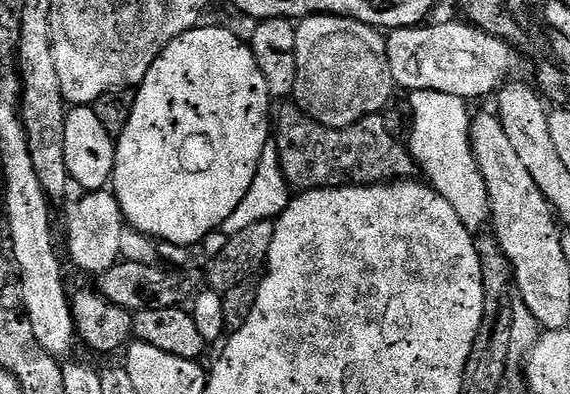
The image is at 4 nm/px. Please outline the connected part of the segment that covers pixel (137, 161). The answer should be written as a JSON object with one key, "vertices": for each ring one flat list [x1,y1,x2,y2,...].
{"vertices":[[200,25,186,31,177,41,173,41,153,61,149,73,143,78,142,83,137,88,135,96,135,108,133,117,129,117,129,125,121,132,117,139,115,148,115,173,113,176,113,193,119,199,119,204,123,210,123,218,132,228,135,227,140,236,150,237,155,241,164,241,166,243,177,244,180,247,188,249,194,248,193,245,202,244,207,235,220,230,226,224,227,218,241,205,245,193,253,185,255,174,258,171,259,162,262,154,269,146,269,140,273,135,273,111,271,115,271,102,273,96,271,89,265,79,265,73,259,67,259,61,255,52,246,42,243,43,227,27,206,27]]}

